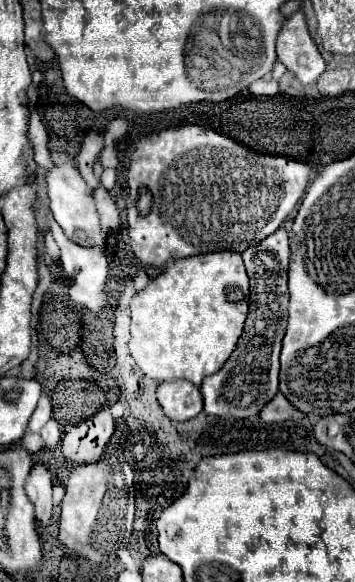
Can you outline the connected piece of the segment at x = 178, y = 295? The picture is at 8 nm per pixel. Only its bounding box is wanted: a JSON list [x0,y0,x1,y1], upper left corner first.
[128,252,248,386]

